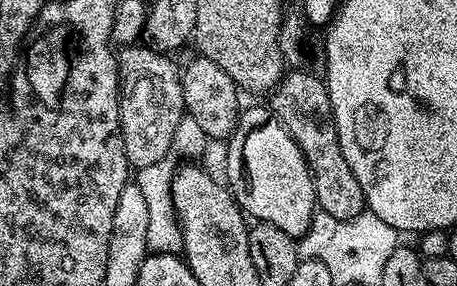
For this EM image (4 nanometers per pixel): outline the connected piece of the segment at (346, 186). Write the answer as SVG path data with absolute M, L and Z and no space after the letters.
M293 68L282 77L277 87L271 92L271 109L273 115L287 128L289 135L299 144L305 162L313 177L317 210L324 217L334 218L340 222L349 222L355 216L366 213L367 207L363 188L351 172L343 148L339 148L339 132L335 128L333 105L329 87L320 77L308 74L305 68Z

